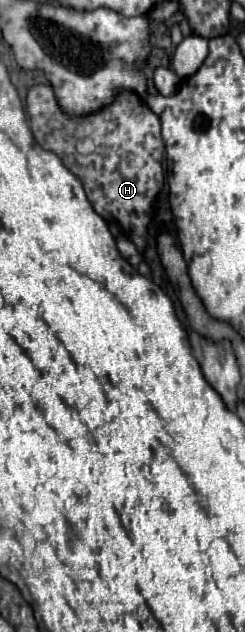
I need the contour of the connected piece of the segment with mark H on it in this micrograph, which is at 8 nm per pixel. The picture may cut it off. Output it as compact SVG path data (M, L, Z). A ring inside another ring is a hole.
M35 85L29 93L27 93L27 113L29 113L29 121L31 121L31 131L35 135L35 141L47 149L53 151L63 165L81 179L81 183L85 185L87 197L93 205L93 209L107 221L107 223L119 223L123 233L143 251L145 241L147 241L147 225L151 223L153 217L153 203L157 193L163 187L163 167L161 167L161 159L165 153L165 143L161 137L161 121L159 117L147 107L147 103L133 91L121 89L113 95L113 101L109 105L105 105L103 109L89 113L89 115L67 115L59 103L57 97L51 89L51 85ZM89 137L95 143L95 151L81 155L77 151L77 141Z

